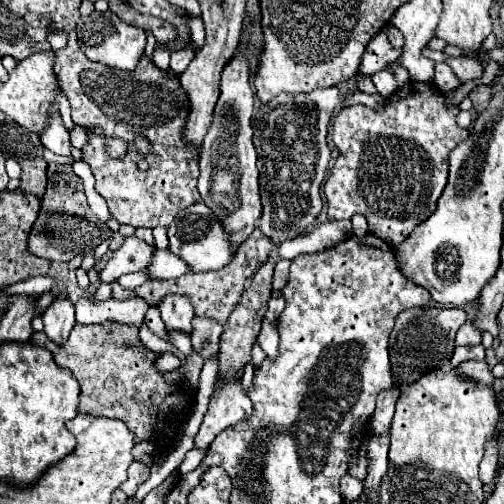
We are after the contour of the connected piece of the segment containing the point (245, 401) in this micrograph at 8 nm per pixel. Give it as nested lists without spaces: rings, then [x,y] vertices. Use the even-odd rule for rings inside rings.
[[[227,384],[221,390],[215,390],[209,402],[209,410],[203,418],[203,424],[195,436],[195,448],[205,450],[215,440],[215,436],[229,426],[235,426],[251,418],[253,404],[249,396],[241,390],[239,384]]]

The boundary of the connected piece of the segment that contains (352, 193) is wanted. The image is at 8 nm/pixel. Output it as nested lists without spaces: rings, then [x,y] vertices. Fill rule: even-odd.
[[[407,82],[379,112],[373,112],[365,106],[347,106],[339,112],[333,122],[333,142],[339,148],[339,158],[325,182],[325,196],[329,202],[327,214],[331,220],[363,214],[369,220],[371,234],[383,238],[391,246],[397,246],[411,234],[415,226],[435,212],[435,204],[447,186],[447,154],[469,134],[469,128],[457,126],[457,110],[447,110],[443,102],[445,98],[435,84]]]

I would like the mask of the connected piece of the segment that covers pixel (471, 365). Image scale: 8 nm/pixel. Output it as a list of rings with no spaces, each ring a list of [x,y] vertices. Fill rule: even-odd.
[[[473,360],[463,362],[463,364],[457,366],[457,370],[459,370],[459,374],[463,374],[465,378],[475,380],[475,382],[481,382],[481,384],[487,384],[487,386],[491,386],[493,380],[495,380],[485,360],[481,360],[481,362],[473,362]]]

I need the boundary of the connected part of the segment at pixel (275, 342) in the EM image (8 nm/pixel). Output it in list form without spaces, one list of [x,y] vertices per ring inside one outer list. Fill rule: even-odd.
[[[263,320],[263,328],[257,338],[257,344],[263,348],[267,358],[271,358],[271,360],[279,358],[279,332],[277,332],[275,324],[269,324],[267,320]]]

